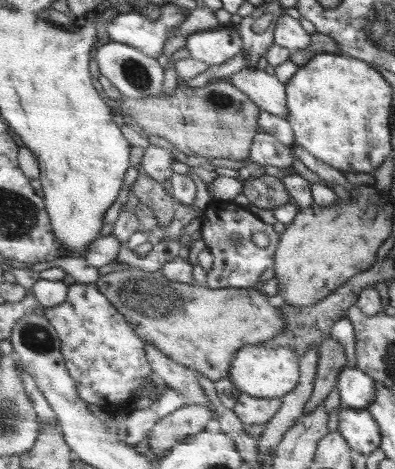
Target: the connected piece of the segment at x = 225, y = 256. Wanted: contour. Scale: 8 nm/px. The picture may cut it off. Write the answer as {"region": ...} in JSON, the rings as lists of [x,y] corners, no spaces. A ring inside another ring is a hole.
{"region":[[[217,201],[210,204],[208,215],[203,218],[202,233],[203,240],[207,248],[213,253],[214,267],[211,273],[208,274],[207,285],[215,289],[244,289],[251,288],[261,277],[261,273],[271,265],[273,265],[273,255],[275,247],[280,244],[279,235],[273,231],[273,226],[259,221],[255,215],[251,215],[249,211],[239,209],[239,205],[235,205],[232,201]],[[233,233],[239,233],[241,240],[237,246],[229,244],[228,239],[231,239]],[[253,233],[265,233],[270,237],[270,246],[257,247],[251,241]]]}

